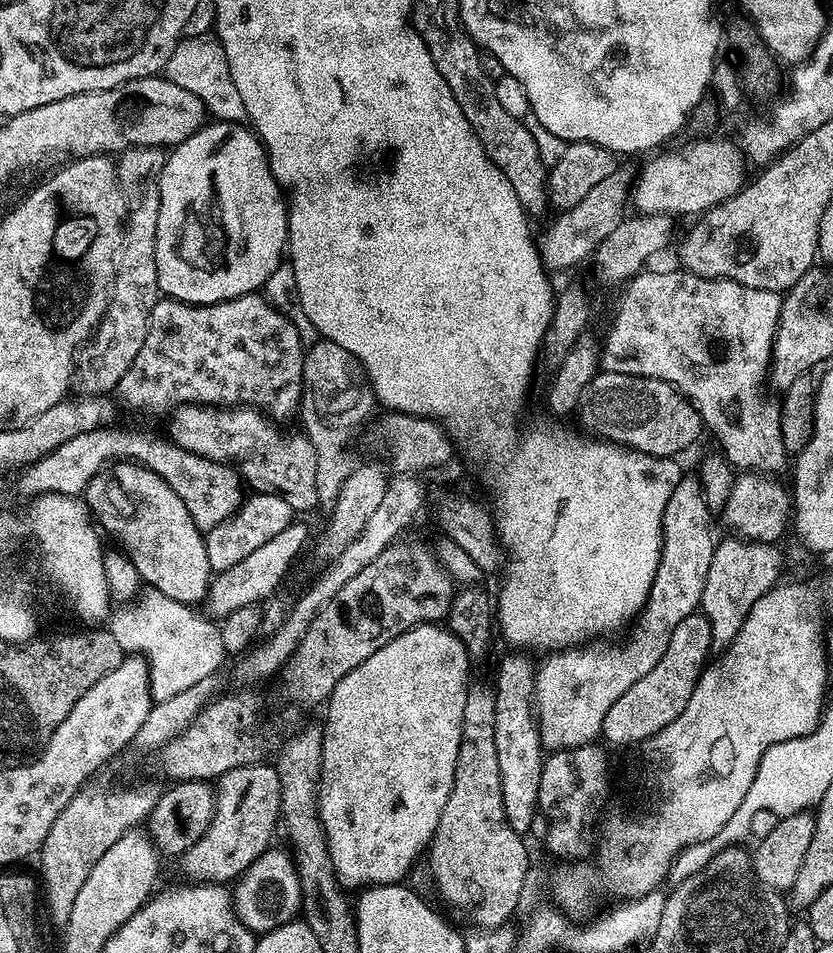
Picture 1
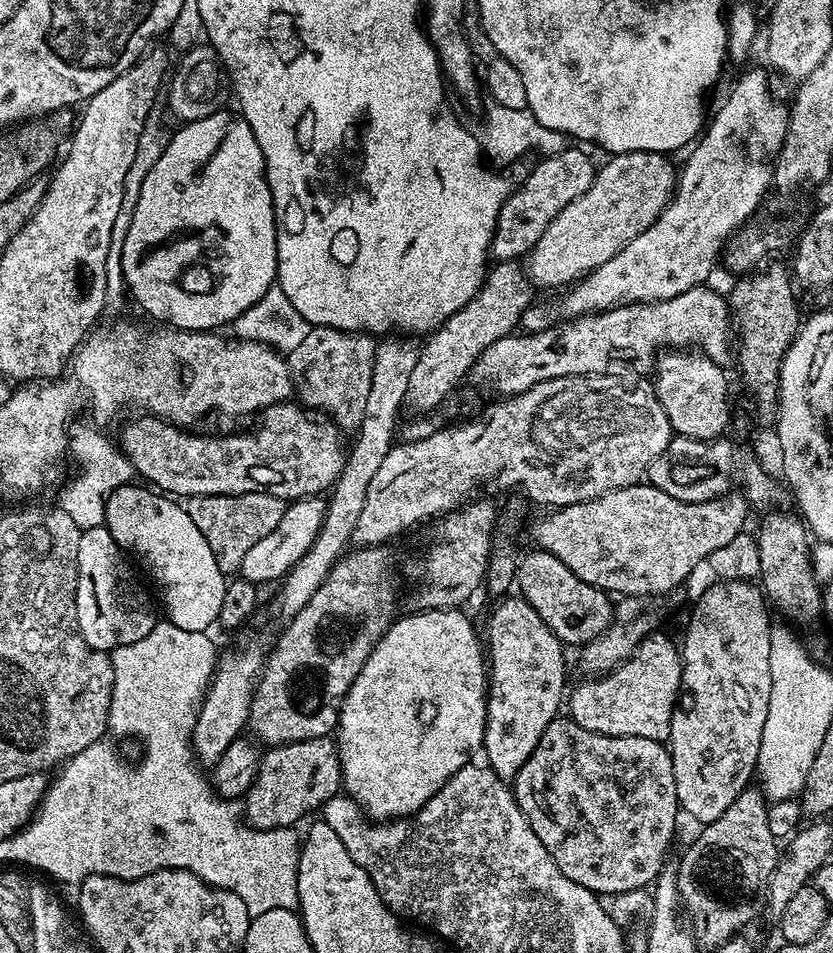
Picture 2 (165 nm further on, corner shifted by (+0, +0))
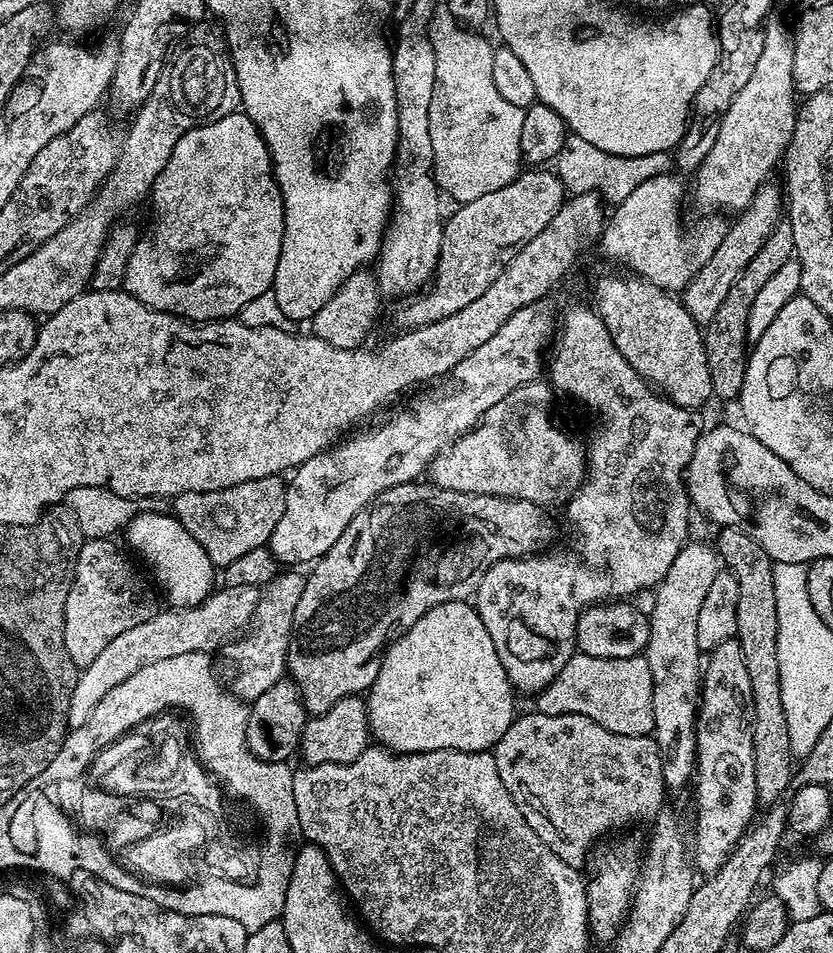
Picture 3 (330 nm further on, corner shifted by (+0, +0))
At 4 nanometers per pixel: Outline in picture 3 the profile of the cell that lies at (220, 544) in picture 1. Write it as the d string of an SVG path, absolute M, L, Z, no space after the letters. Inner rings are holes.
M267 476L209 492L183 492L171 504L176 519L194 534L194 540L206 550L212 565L223 570L240 555L267 545L274 526L282 519L282 510L286 510L286 484L280 476Z

